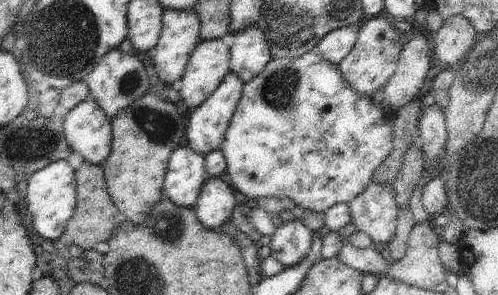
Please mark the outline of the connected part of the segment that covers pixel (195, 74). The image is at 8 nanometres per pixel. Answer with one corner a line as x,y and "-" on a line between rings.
229,39
199,42
181,77
180,100
189,108
199,108
230,71

